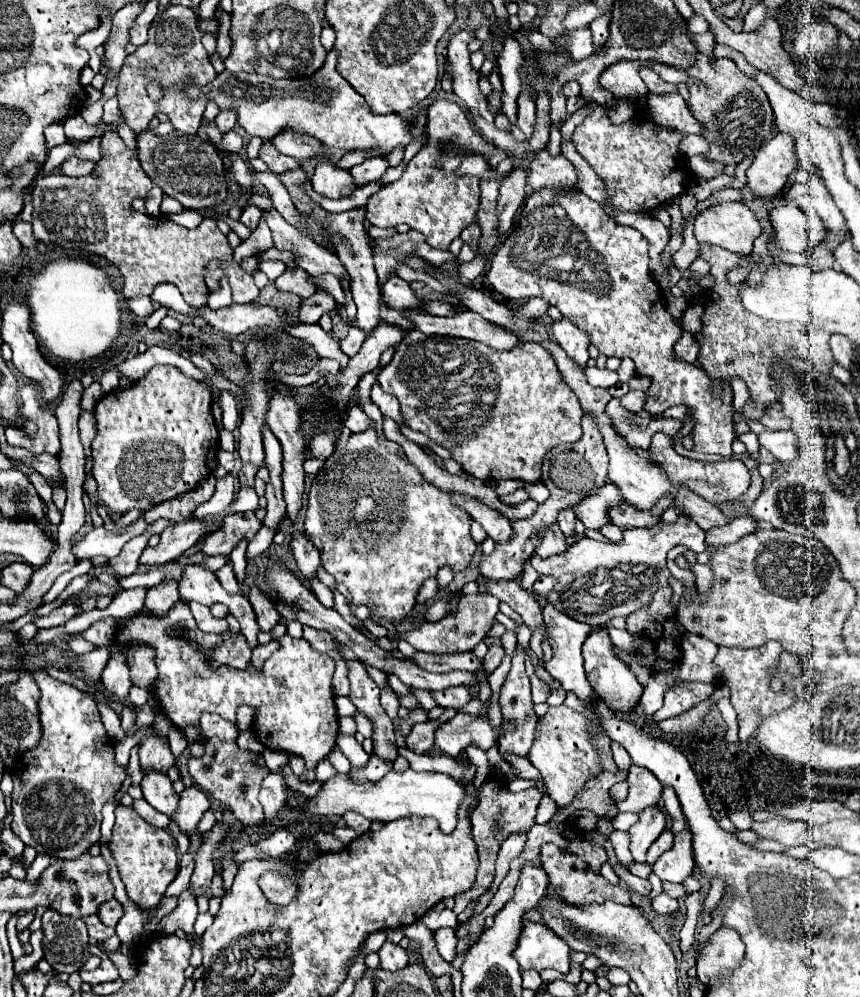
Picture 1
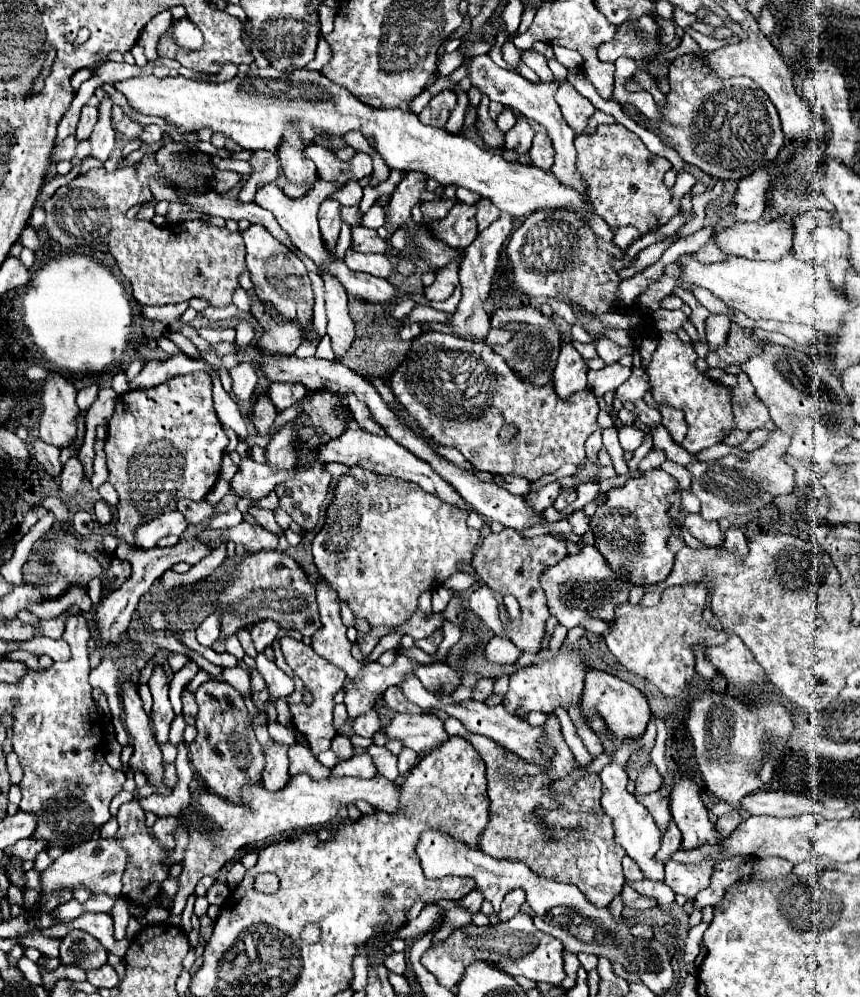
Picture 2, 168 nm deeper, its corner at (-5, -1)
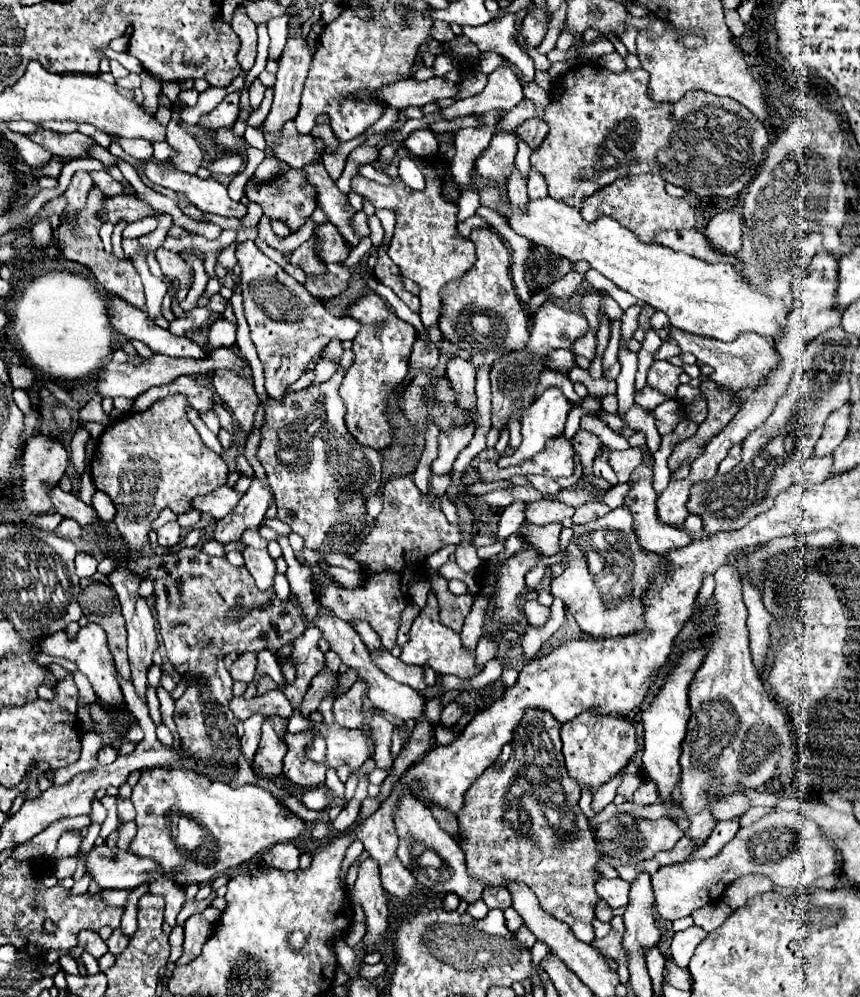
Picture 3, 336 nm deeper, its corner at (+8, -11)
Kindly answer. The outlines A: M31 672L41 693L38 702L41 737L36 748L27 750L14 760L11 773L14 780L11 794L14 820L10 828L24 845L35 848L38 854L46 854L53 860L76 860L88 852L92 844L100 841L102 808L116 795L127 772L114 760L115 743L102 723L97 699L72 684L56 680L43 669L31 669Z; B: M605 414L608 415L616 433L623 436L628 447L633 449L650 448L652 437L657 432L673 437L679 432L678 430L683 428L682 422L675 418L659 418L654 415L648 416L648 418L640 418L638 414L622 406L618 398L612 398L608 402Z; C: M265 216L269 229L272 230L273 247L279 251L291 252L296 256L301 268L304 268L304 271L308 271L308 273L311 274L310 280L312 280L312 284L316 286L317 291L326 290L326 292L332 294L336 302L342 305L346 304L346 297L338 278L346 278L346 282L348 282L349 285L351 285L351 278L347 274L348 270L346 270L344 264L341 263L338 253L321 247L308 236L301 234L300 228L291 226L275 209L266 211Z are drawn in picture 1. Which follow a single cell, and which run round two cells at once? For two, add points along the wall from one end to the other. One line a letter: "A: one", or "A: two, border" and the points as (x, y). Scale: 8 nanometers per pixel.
A: one
B: one
C: two, border (311, 275), (332, 273), (337, 278)

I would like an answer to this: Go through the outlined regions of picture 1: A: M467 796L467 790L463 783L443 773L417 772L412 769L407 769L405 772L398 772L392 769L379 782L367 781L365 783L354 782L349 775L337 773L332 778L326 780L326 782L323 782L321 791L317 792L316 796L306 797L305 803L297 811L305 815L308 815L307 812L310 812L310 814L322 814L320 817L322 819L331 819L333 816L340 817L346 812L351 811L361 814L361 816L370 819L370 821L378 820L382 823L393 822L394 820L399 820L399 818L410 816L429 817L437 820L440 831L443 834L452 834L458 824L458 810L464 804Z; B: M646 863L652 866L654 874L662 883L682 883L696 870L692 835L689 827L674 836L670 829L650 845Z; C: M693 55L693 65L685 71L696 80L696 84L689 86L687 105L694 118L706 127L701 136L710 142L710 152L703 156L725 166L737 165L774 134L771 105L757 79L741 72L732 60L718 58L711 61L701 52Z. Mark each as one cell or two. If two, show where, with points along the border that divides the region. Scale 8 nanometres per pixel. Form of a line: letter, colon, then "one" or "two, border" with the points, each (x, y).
A: one
B: two, border (675, 836), (671, 847), (664, 851), (652, 866)
C: one

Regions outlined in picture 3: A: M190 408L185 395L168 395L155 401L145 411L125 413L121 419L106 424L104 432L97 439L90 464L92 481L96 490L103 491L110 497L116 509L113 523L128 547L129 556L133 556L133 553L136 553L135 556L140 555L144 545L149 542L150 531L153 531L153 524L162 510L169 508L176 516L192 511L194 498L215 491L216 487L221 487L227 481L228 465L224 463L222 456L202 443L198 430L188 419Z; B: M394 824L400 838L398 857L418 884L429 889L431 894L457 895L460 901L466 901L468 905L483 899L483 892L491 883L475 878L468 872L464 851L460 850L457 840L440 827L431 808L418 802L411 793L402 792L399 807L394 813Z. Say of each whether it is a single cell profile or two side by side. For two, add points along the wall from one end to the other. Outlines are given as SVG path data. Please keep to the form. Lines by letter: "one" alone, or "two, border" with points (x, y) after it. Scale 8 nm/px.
A: one
B: one

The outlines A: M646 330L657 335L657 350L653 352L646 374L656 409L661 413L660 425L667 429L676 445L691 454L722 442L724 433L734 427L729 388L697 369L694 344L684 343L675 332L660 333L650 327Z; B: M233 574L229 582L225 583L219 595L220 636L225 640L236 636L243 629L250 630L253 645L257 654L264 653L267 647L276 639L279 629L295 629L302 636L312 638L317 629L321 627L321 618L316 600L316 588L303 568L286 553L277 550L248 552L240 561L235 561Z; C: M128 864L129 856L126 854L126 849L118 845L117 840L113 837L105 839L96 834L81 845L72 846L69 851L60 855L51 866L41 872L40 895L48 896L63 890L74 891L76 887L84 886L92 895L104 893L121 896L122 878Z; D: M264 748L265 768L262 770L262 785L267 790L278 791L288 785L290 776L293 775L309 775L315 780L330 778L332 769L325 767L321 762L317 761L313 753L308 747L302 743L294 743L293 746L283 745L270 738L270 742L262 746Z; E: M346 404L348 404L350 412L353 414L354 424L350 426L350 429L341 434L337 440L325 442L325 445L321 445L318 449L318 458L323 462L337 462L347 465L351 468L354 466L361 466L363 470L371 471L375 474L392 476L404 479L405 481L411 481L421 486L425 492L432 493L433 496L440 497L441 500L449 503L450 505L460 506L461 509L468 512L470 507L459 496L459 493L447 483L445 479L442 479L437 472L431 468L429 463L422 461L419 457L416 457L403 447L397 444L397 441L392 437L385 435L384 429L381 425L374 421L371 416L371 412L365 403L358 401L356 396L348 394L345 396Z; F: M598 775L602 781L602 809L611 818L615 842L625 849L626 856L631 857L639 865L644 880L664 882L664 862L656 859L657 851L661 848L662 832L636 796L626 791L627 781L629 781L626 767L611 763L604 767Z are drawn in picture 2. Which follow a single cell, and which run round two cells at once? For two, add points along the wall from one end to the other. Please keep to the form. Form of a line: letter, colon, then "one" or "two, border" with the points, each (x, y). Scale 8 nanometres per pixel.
A: two, border (656, 404), (664, 403), (677, 408), (683, 415), (687, 431), (680, 445)
B: two, border (280, 627), (273, 620), (266, 619), (255, 623), (250, 629)
C: one
D: two, border (289, 746), (287, 758), (290, 775)
E: two, border (353, 424), (373, 434), (384, 435)
F: one

